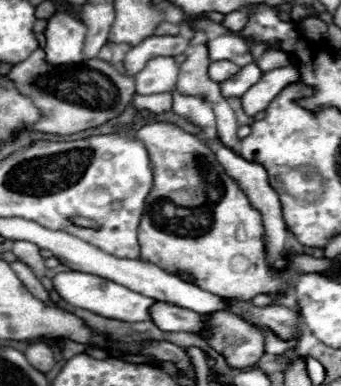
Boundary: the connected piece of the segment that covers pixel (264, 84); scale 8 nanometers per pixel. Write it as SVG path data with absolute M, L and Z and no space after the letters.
M294 65L290 67L284 67L284 69L274 69L274 71L268 71L260 77L258 83L254 83L242 97L242 107L244 107L244 113L254 117L258 115L260 111L264 111L268 107L268 103L290 83L294 83L298 79L298 71Z

